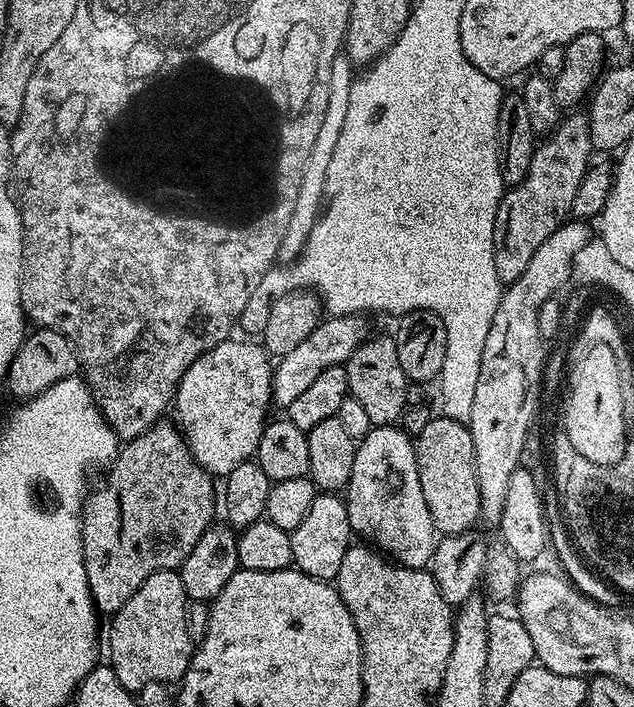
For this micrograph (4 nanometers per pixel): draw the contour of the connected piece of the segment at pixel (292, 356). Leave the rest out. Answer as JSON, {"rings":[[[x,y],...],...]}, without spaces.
{"rings":[[[363,315],[328,316],[321,319],[320,325],[312,331],[310,338],[305,338],[295,350],[290,350],[290,354],[275,361],[271,403],[280,407],[280,410],[286,410],[290,402],[295,402],[314,383],[314,378],[318,378],[322,370],[347,365],[354,350],[358,350],[358,346],[370,335],[370,329],[364,319]]]}

